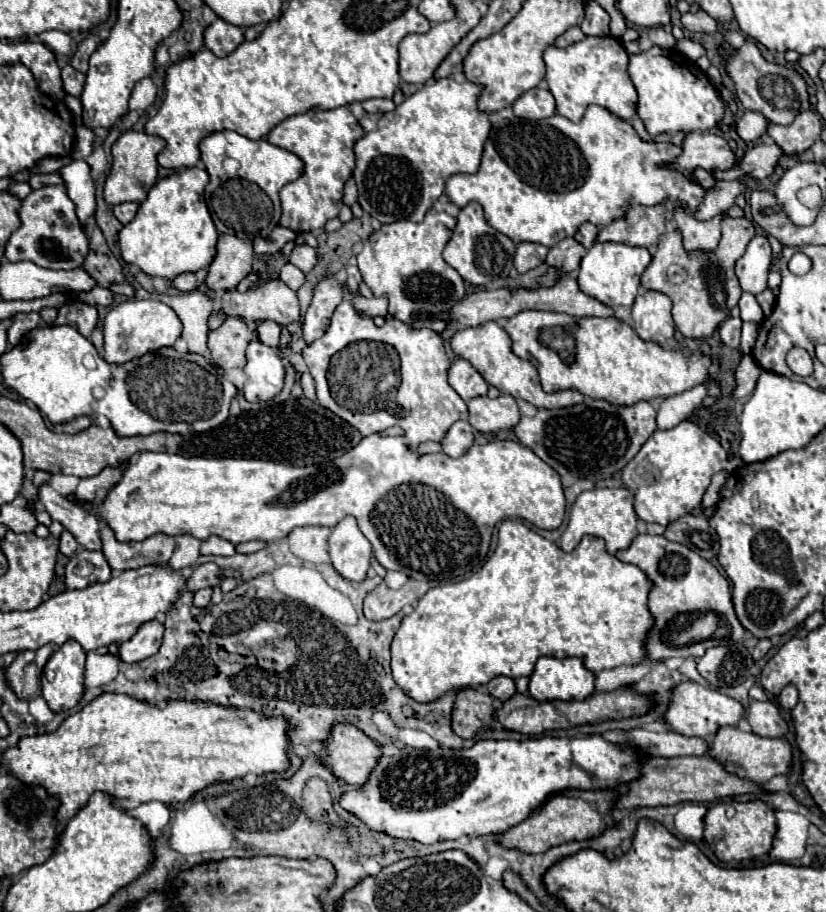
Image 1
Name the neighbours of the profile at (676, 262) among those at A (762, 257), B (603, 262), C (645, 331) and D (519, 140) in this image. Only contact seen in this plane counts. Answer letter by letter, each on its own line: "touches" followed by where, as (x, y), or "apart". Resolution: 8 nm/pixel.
A: touches (739, 258)
B: touches (645, 269)
C: touches (671, 302)
D: touches (699, 251)

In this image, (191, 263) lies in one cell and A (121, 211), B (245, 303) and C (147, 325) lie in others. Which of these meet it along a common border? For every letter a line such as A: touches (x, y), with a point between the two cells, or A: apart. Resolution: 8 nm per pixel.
A: touches (133, 217)
B: apart
C: apart

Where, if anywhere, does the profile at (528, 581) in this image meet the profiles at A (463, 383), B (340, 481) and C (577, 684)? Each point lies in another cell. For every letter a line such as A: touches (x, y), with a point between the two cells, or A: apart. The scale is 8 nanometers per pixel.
A: apart
B: touches (469, 575)
C: touches (562, 658)

